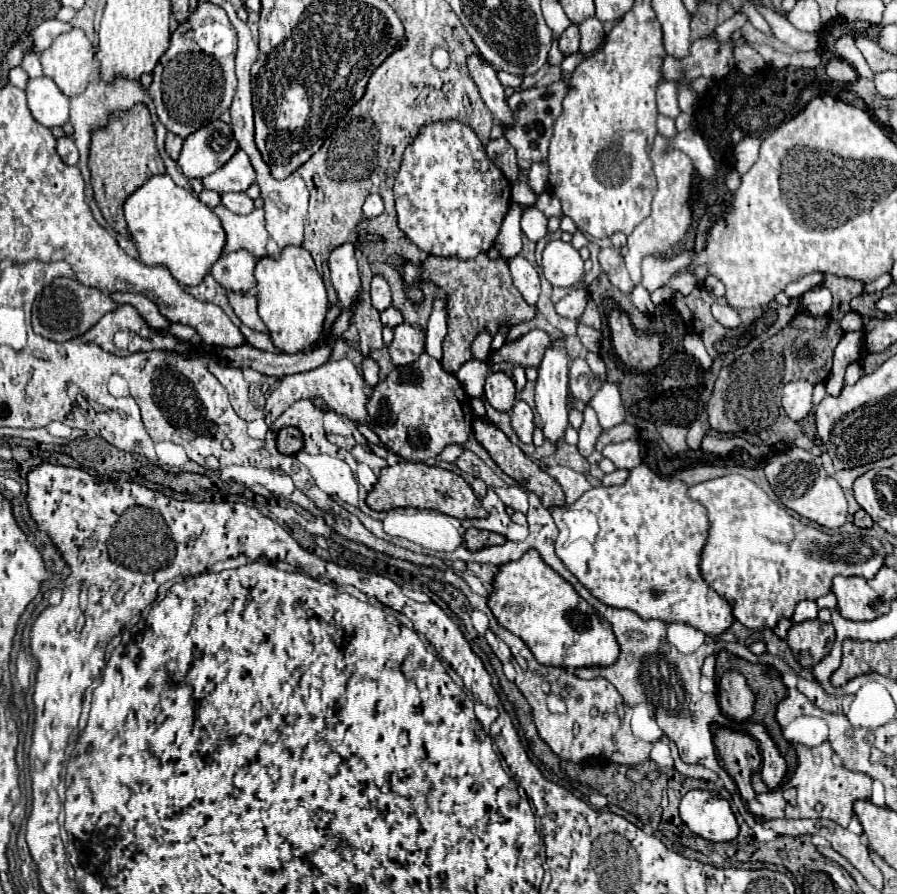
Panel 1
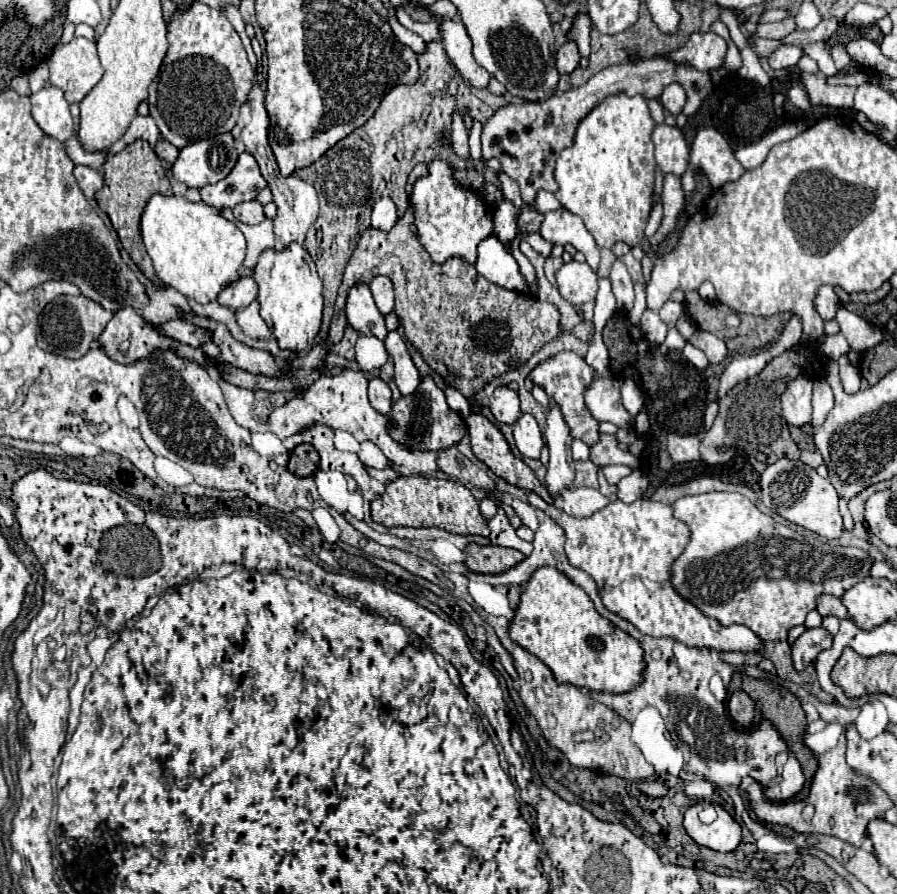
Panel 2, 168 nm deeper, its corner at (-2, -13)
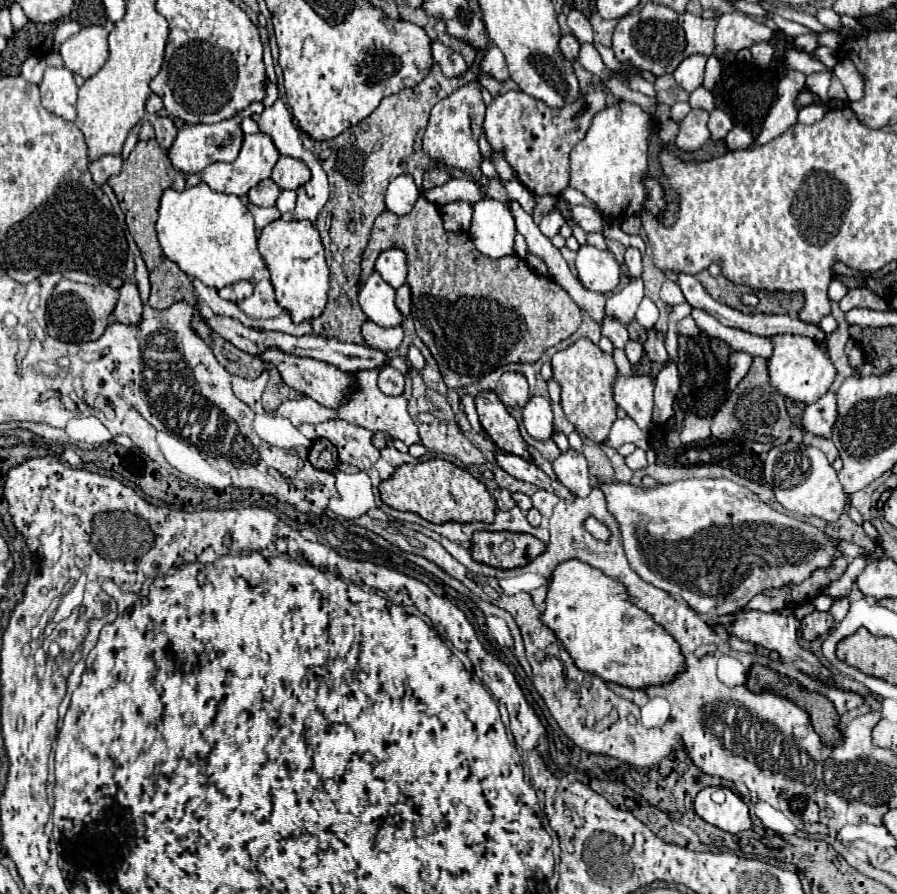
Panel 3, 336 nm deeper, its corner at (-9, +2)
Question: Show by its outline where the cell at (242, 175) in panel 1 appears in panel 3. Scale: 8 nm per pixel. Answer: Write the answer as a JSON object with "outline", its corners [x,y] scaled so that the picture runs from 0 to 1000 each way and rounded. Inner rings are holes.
{"outline":[[[287,149],[287,151],[273,151],[271,155],[271,164],[266,176],[260,182],[235,182],[233,187],[229,187],[224,191],[224,200],[240,211],[242,216],[255,216],[255,218],[264,218],[271,220],[275,218],[275,214],[280,209],[284,209],[289,202],[302,198],[302,189],[307,185],[307,180],[311,178],[311,171],[304,162],[304,158],[295,151],[295,149]]]}

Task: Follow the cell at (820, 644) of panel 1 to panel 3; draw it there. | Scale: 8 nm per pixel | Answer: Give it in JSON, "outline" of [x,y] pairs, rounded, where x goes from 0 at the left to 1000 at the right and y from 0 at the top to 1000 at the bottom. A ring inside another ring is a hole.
{"outline":[[[906,683],[904,688],[900,688],[895,695],[893,695],[893,713],[897,717],[906,717],[911,713],[918,713],[924,708],[924,704],[931,699],[931,692],[929,688],[922,683],[922,686],[915,686],[915,683]]]}

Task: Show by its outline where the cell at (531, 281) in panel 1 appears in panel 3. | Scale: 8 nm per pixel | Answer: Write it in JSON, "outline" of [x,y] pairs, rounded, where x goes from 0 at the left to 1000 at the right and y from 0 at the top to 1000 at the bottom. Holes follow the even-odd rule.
{"outline":[[[543,220],[534,227],[527,227],[527,247],[523,263],[532,281],[547,290],[574,283],[574,245],[570,243],[570,236],[552,223]]]}

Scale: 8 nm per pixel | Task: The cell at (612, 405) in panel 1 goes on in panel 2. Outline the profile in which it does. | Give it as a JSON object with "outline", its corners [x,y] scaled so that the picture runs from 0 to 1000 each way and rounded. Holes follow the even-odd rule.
{"outline":[[[698,423],[691,427],[691,438],[693,438],[693,450],[702,461],[713,461],[716,452],[718,452],[718,443],[713,438],[713,434],[709,432],[709,427],[705,423]]]}

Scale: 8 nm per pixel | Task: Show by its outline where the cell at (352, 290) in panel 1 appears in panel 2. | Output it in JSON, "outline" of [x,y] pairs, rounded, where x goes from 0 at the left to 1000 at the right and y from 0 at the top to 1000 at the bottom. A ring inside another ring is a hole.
{"outline":[[[399,318],[390,324],[386,336],[386,353],[388,362],[406,376],[419,376],[421,380],[428,380],[433,374],[428,353],[419,345],[415,327],[408,318]]]}

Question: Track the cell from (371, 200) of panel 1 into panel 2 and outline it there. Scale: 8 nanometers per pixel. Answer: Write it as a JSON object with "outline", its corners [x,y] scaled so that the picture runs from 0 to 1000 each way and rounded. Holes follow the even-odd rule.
{"outline":[[[424,221],[415,235],[415,255],[435,257],[441,251],[441,246],[444,246],[444,239],[437,221]]]}

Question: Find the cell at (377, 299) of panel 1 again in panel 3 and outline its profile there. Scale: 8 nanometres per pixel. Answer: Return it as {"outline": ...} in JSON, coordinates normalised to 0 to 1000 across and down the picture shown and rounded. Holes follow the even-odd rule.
{"outline":[[[434,279],[427,281],[420,287],[418,303],[427,310],[429,317],[434,317],[438,323],[445,323],[452,317],[454,310],[454,290],[447,279]]]}

